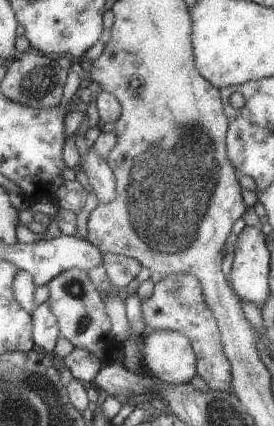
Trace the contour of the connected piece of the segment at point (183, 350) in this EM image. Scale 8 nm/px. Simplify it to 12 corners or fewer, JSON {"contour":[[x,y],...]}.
{"contour":[[156,330],[140,346],[146,371],[167,384],[197,374],[189,339]]}

